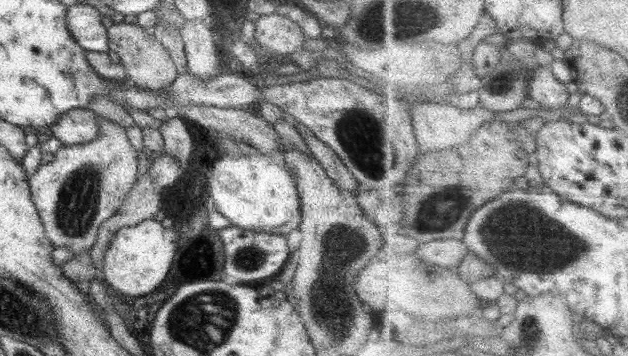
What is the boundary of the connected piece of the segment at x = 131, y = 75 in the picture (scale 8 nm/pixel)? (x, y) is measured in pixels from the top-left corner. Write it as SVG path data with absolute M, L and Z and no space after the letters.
M114 23L106 29L108 44L113 53L119 55L120 64L125 68L127 77L137 87L145 90L161 90L173 83L177 73L174 61L163 44L151 35L150 29L143 29L137 24Z

